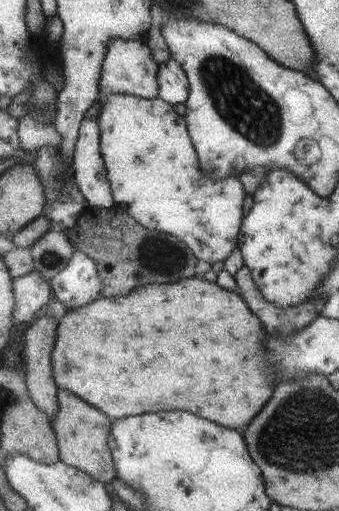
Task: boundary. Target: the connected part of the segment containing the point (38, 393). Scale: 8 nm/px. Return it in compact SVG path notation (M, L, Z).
M44 311L36 323L27 332L27 361L25 364L28 389L30 389L32 400L44 411L48 413L51 419L57 419L62 405L60 402L59 387L56 383L54 375L54 367L52 365L52 353L58 341L58 323L60 319L56 319L54 315L50 315Z

